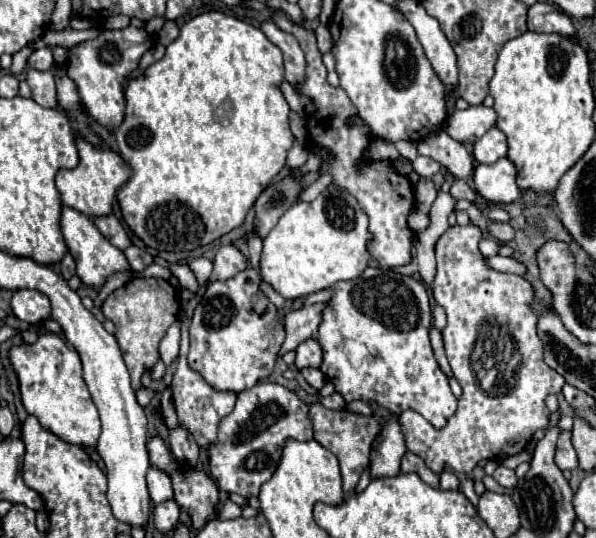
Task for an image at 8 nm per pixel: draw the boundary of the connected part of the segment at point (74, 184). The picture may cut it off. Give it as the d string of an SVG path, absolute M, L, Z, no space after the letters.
M74 134L74 144L78 148L78 158L80 158L78 166L72 170L62 168L56 174L56 188L62 194L62 204L80 210L86 216L106 216L112 212L112 202L116 198L118 188L130 178L132 170L122 160L122 156L114 152L110 146L98 148L78 134Z

